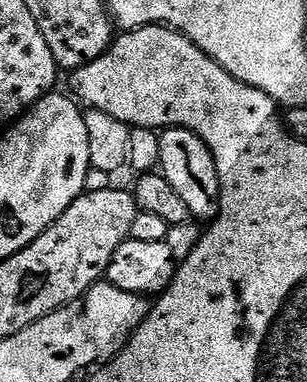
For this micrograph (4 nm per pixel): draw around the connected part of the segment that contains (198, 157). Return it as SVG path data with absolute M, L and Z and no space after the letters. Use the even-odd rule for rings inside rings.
M169 127L159 136L159 159L161 176L171 187L175 187L183 203L187 203L190 218L201 223L212 222L221 212L221 184L213 153L207 143L203 143L203 139L191 131Z

